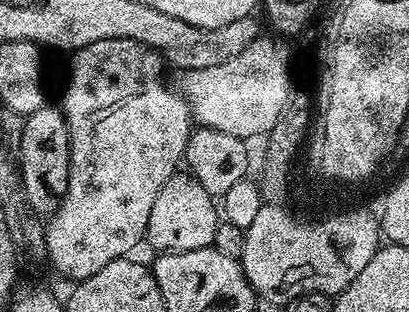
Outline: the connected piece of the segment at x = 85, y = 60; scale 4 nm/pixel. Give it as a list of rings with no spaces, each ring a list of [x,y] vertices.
[[[101,39],[101,43],[89,43],[89,47],[76,49],[70,54],[71,70],[67,73],[67,86],[63,89],[63,102],[61,108],[67,126],[71,132],[71,174],[67,184],[67,194],[59,202],[58,209],[50,214],[47,226],[47,261],[59,273],[64,273],[67,277],[72,277],[72,282],[78,283],[89,279],[89,275],[97,275],[105,263],[113,263],[118,257],[126,257],[134,254],[134,249],[138,247],[147,236],[147,224],[149,223],[149,211],[153,211],[153,202],[157,200],[157,191],[165,187],[165,183],[180,168],[187,152],[187,141],[191,137],[193,128],[193,114],[191,106],[187,104],[186,97],[178,88],[170,89],[162,81],[165,62],[154,49],[148,45],[142,45],[129,39]]]

